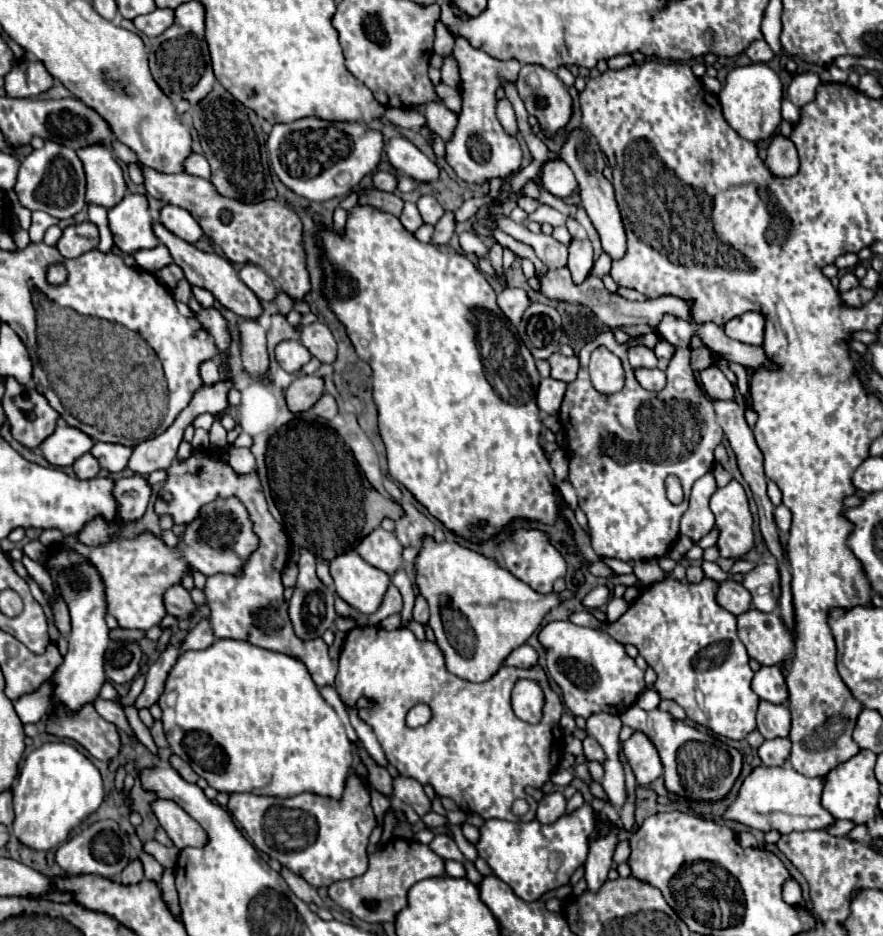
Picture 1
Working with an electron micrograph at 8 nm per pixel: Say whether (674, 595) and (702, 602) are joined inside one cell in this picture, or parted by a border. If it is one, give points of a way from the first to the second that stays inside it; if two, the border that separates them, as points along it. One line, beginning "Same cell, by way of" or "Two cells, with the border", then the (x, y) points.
Same cell, by way of (694, 606)

